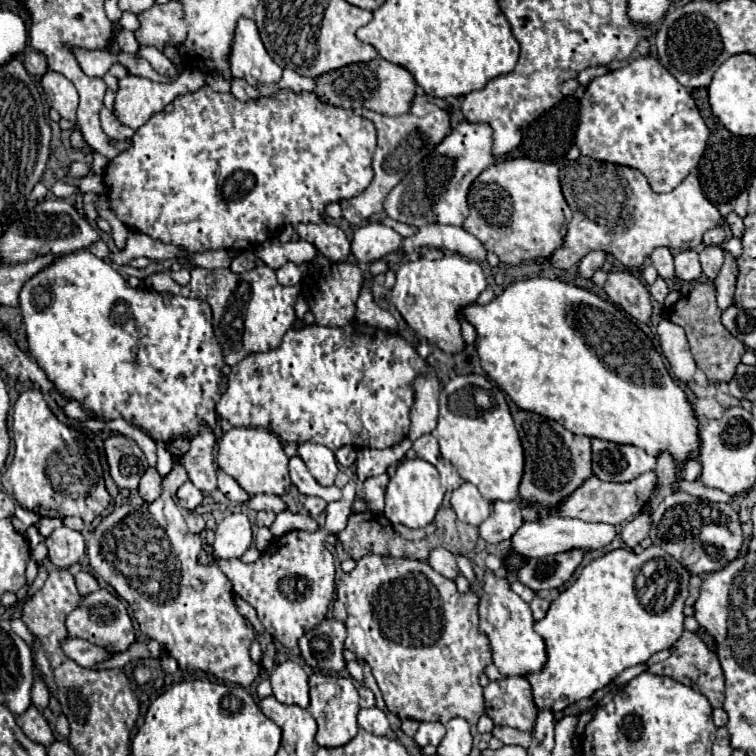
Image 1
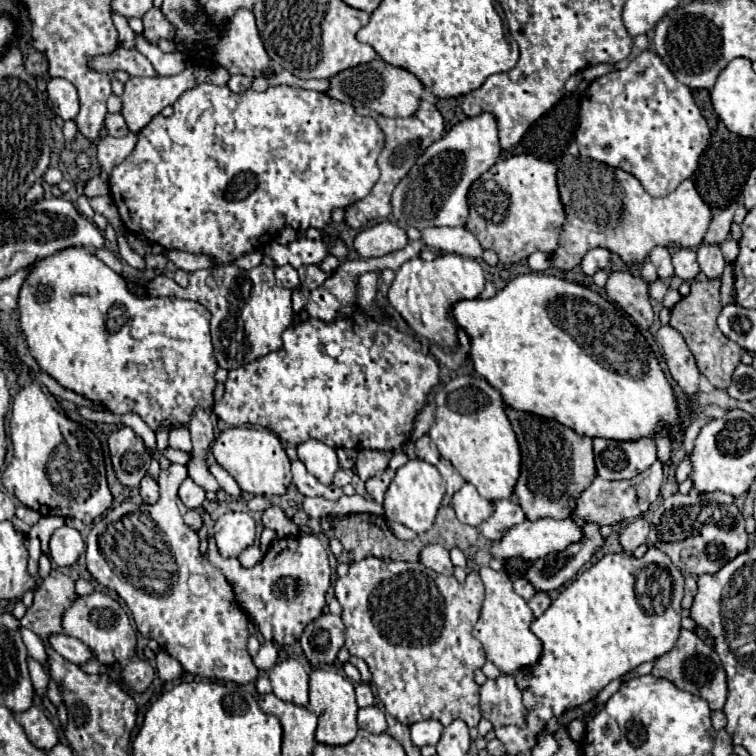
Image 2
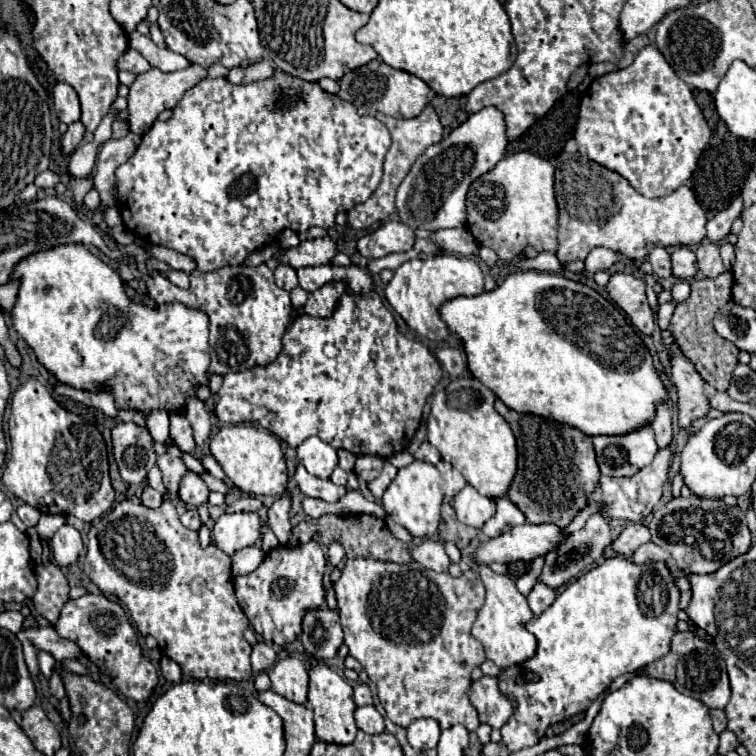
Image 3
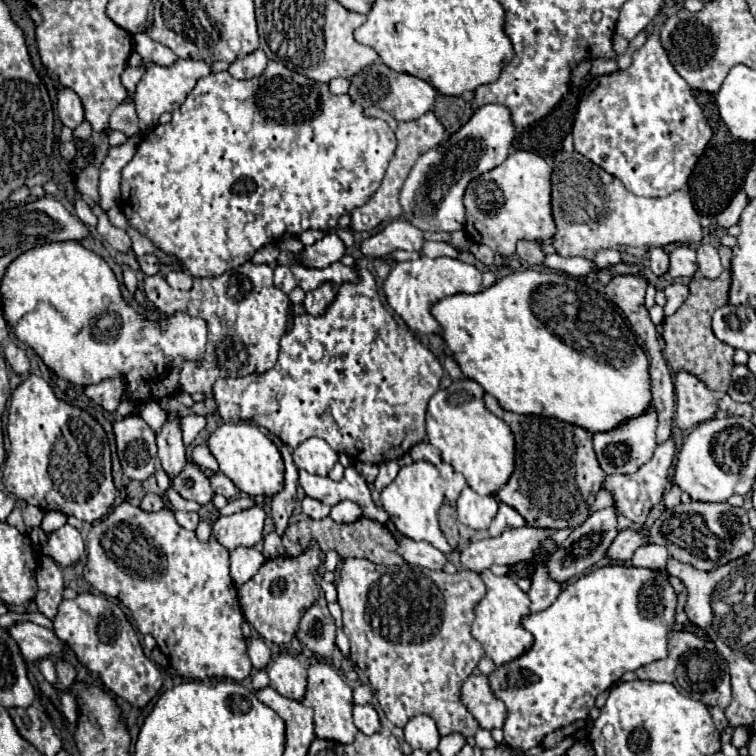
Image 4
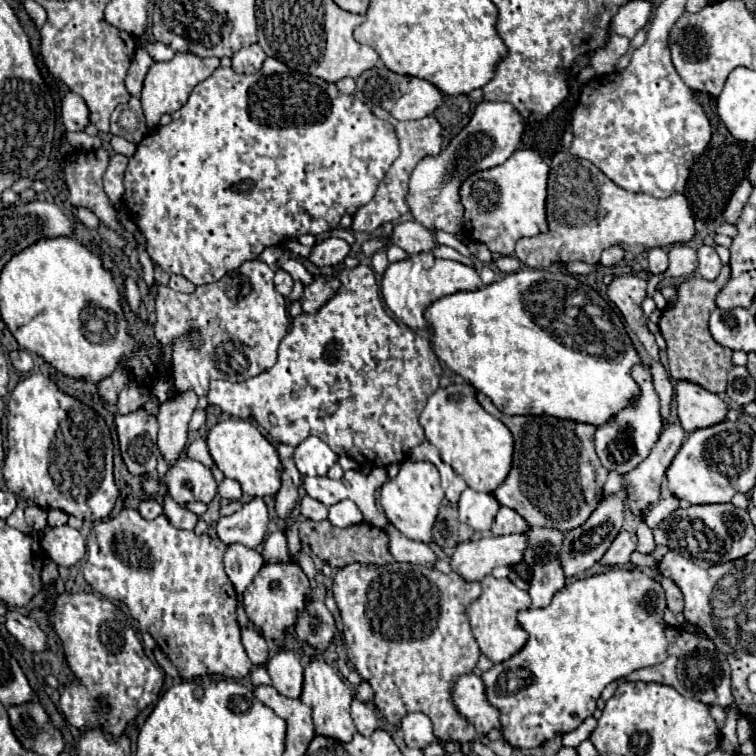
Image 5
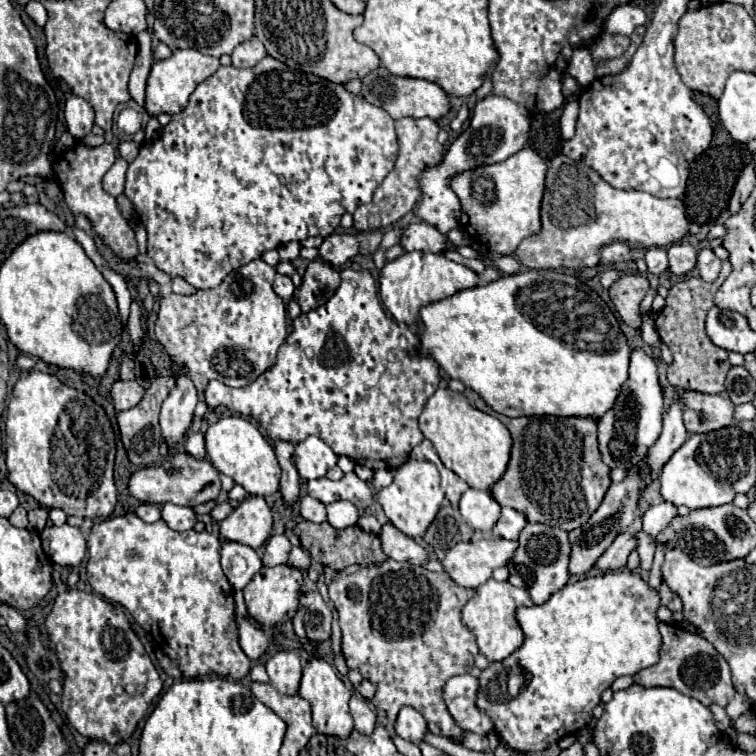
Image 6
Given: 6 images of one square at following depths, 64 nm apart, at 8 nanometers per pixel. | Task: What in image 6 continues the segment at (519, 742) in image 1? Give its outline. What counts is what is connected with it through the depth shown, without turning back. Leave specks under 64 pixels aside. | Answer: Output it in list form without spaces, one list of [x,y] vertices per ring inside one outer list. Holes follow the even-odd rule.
[[[622,570],[622,572],[612,572],[612,574],[604,574],[604,576],[594,576],[594,578],[584,578],[578,580],[574,584],[566,584],[562,590],[558,590],[556,594],[550,596],[548,602],[540,604],[540,606],[520,606],[516,610],[516,620],[524,632],[524,644],[510,654],[508,658],[504,658],[502,662],[492,662],[486,670],[482,670],[480,674],[480,688],[478,688],[478,698],[476,698],[476,706],[492,720],[494,730],[500,736],[500,742],[516,752],[542,752],[548,746],[560,742],[562,738],[576,734],[584,724],[588,724],[592,720],[592,710],[600,704],[600,696],[604,690],[608,690],[612,686],[612,682],[620,676],[634,676],[640,670],[656,664],[656,660],[660,660],[658,650],[660,650],[660,632],[658,632],[658,618],[656,618],[656,610],[660,608],[660,598],[658,592],[654,592],[636,572],[630,570]]]

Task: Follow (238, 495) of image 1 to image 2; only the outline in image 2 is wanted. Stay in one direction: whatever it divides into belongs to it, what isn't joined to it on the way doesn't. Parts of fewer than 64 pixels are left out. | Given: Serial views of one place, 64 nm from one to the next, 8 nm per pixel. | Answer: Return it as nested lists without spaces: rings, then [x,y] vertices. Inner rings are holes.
[[[208,464],[208,470],[210,470],[210,474],[218,480],[218,484],[222,486],[222,490],[226,492],[226,494],[230,494],[230,496],[234,496],[234,498],[238,498],[240,494],[242,494],[242,490],[238,488],[238,484],[236,484],[236,480],[220,466],[220,464]]]

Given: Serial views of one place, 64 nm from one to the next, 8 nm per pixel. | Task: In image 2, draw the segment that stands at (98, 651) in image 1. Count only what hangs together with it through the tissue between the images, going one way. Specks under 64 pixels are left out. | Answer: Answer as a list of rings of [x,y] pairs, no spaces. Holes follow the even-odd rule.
[[[50,634],[48,644],[66,660],[74,662],[74,664],[82,664],[88,662],[92,658],[92,652],[76,638],[64,636],[64,634]]]

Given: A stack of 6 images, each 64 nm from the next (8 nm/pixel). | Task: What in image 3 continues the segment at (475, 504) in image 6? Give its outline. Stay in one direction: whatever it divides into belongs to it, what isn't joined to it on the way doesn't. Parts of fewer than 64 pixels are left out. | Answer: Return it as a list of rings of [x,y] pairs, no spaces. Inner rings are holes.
[[[470,484],[454,496],[452,506],[458,520],[472,528],[482,528],[496,514],[496,500],[480,496]]]

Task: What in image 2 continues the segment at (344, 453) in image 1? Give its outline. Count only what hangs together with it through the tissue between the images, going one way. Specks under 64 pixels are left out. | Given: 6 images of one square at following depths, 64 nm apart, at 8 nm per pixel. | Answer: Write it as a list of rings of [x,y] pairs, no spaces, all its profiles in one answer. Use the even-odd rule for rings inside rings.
[[[338,448],[336,450],[338,454],[338,460],[340,460],[340,468],[344,470],[350,470],[355,467],[357,451],[346,448]]]

